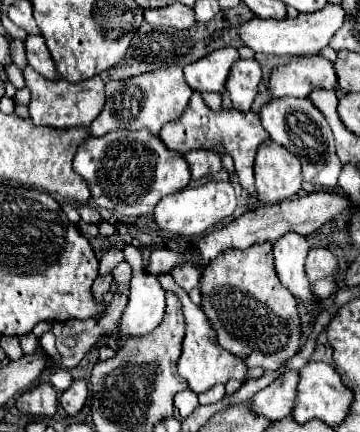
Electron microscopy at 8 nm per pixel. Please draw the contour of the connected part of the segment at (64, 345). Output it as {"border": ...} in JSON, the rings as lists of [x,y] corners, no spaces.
{"border":[[[121,261],[121,263],[113,269],[111,275],[113,275],[115,283],[119,285],[119,289],[117,289],[117,293],[115,293],[111,305],[109,305],[107,311],[103,313],[103,317],[99,317],[99,319],[87,319],[87,321],[73,319],[73,321],[63,323],[54,322],[52,332],[55,337],[57,337],[57,351],[59,351],[59,355],[61,355],[61,367],[65,367],[65,369],[73,369],[73,367],[75,367],[75,365],[77,365],[77,363],[91,351],[91,347],[95,347],[95,345],[101,341],[101,337],[115,335],[117,325],[119,325],[119,321],[121,321],[121,315],[123,315],[123,309],[125,309],[125,305],[127,305],[127,297],[129,297],[131,265],[129,265],[127,261]]]}

